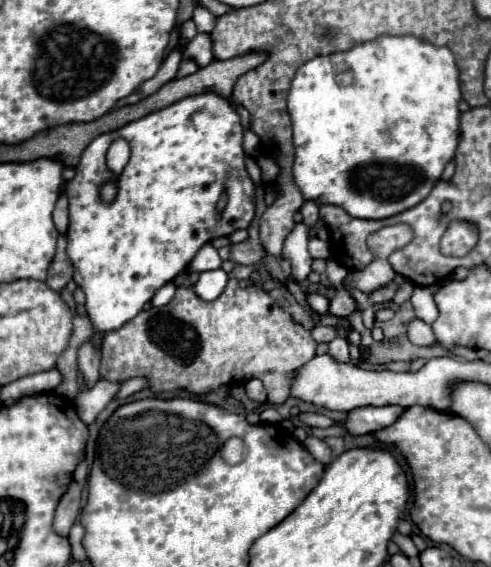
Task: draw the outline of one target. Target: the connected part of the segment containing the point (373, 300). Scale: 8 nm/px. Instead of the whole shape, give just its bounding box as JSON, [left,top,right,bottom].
[368,282,396,306]

